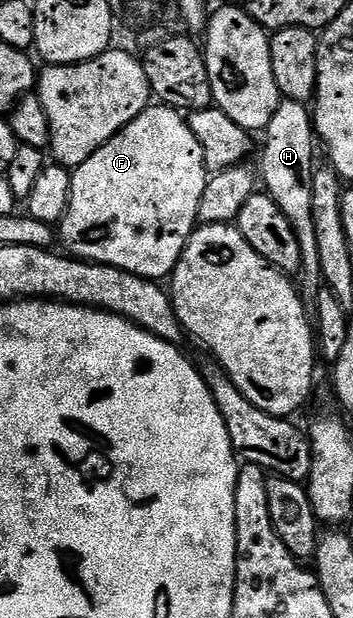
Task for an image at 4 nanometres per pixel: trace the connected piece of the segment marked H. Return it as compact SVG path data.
M291 99L282 100L277 109L277 113L273 115L273 120L267 126L267 130L263 133L265 143L261 153L261 169L259 168L259 175L266 194L270 195L279 209L281 209L284 217L290 224L293 225L295 234L297 234L298 245L301 246L302 265L298 269L295 276L296 287L299 291L299 296L302 303L307 307L305 311L305 319L309 323L312 331L317 331L322 328L323 312L317 306L319 300L323 295L323 274L321 273L321 261L318 256L318 246L316 237L316 225L313 223L313 175L315 168L315 147L317 151L317 143L314 134L314 122L312 114L308 106L303 103L294 102Z

